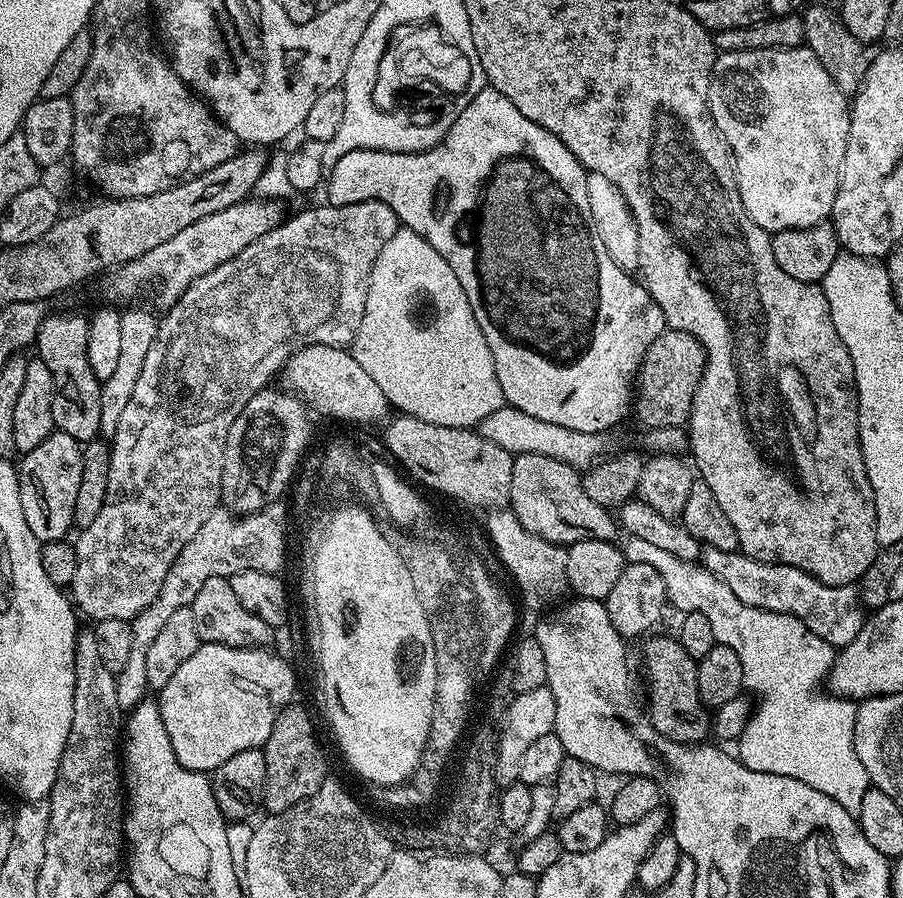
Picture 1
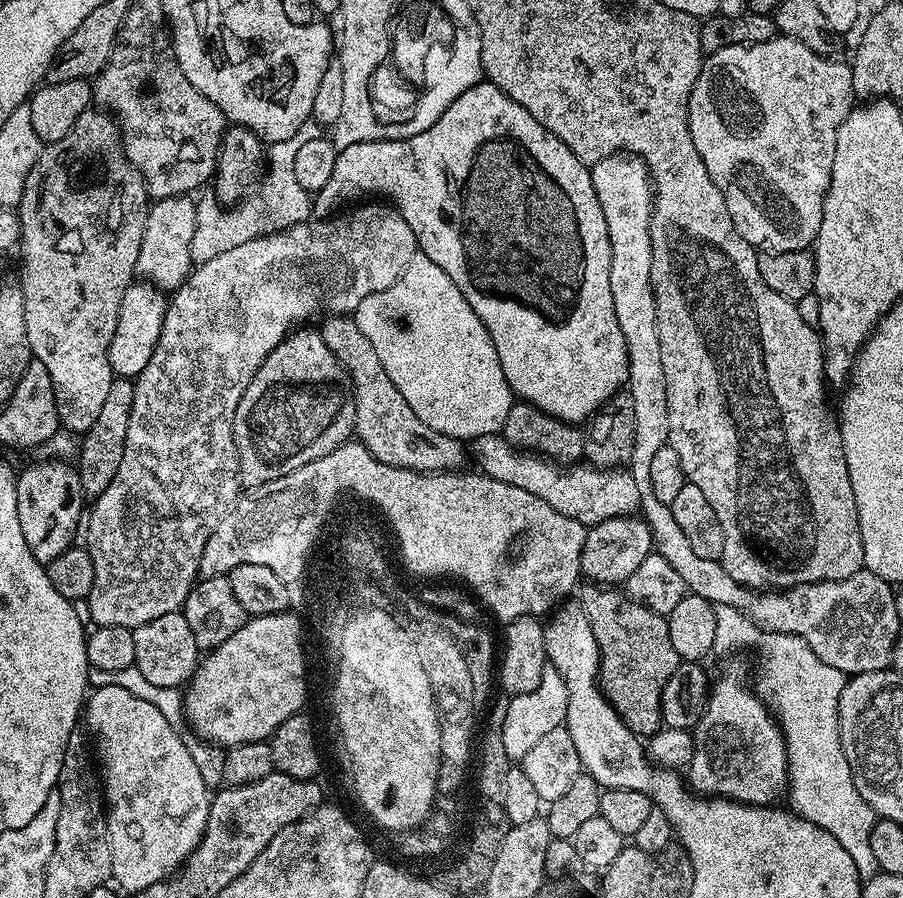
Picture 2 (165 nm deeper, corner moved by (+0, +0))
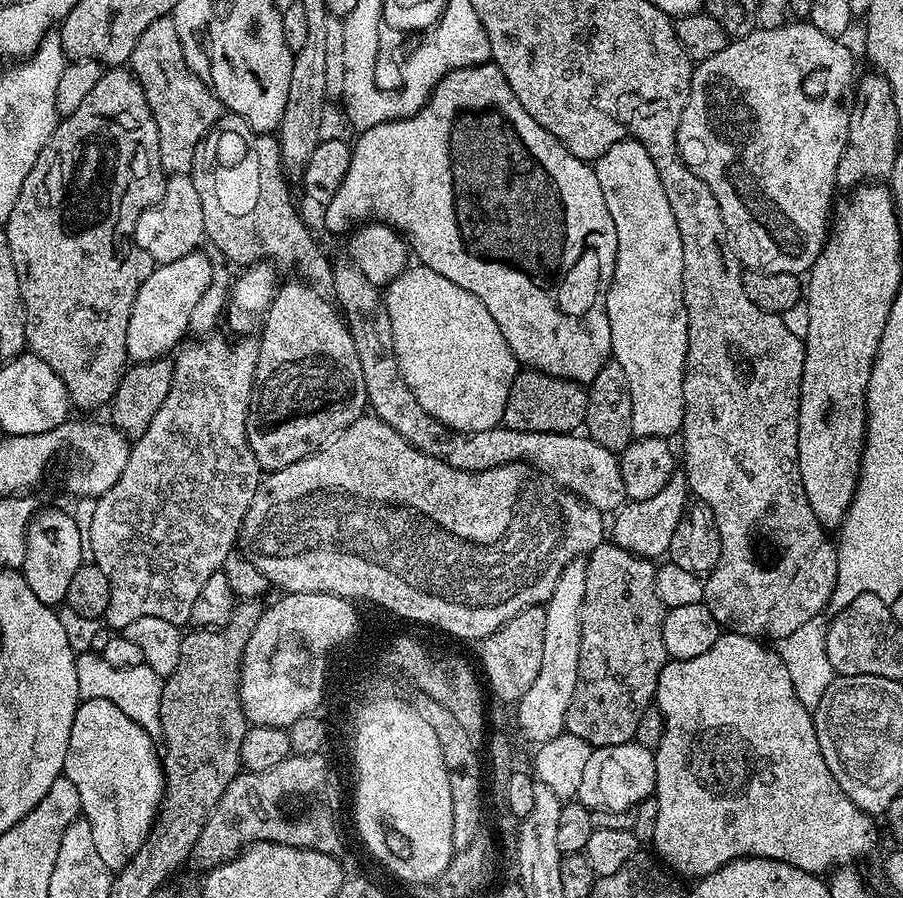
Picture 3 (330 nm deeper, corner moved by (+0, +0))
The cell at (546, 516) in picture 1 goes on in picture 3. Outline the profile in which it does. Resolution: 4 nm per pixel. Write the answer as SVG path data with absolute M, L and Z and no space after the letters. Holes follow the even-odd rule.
M520 370L517 371L514 382L510 386L510 398L506 398L506 410L502 421L503 427L513 428L514 430L522 430L523 432L570 432L573 434L579 433L585 427L584 419L588 413L588 393L585 385L576 384L573 380L564 380L560 376L551 376L545 372L537 372L535 370Z

